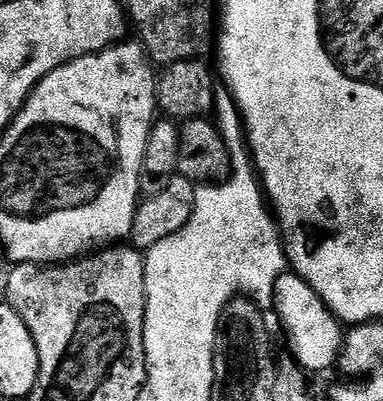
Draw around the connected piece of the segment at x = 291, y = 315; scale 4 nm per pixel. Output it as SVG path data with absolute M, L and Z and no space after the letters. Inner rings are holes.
M292 270L283 272L274 287L273 311L278 312L278 320L286 331L286 340L290 343L289 355L293 356L299 366L307 373L322 372L325 368L334 368L338 357L342 355L344 328L330 312L330 307L323 302L320 294L304 282Z

